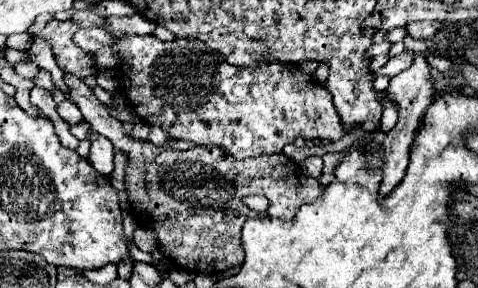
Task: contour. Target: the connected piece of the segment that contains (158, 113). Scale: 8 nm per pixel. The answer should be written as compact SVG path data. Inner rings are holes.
M129 36L118 42L122 71L130 68L130 74L124 74L122 84L132 108L150 126L166 130L176 140L188 140L200 146L218 146L236 160L256 158L262 154L282 152L286 144L292 144L298 136L304 140L328 138L340 140L346 132L336 116L332 96L328 90L316 84L316 78L304 74L294 64L282 64L280 60L260 60L256 68L238 68L222 60L220 54L206 48L200 40L172 40L162 42L156 36Z

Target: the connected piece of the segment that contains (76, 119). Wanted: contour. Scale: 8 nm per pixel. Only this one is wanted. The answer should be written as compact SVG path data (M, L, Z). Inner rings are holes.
M64 100L64 102L56 104L56 112L58 112L58 116L60 116L66 124L70 124L70 126L84 122L82 112L80 112L80 110L78 110L78 106L76 106L76 104L72 104L70 100Z

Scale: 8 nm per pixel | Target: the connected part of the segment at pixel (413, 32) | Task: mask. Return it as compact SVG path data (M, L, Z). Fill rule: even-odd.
M416 22L406 26L406 34L418 40L430 40L440 30L440 26L442 24L436 24L436 22Z

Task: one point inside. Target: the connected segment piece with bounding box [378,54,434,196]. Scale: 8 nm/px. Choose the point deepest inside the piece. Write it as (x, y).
(411, 90)

